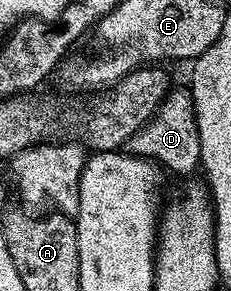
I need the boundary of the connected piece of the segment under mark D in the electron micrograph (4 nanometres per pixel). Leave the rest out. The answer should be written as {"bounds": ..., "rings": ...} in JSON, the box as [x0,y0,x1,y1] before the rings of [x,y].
{"bounds":[124,89,201,177],"rings":[[[171,89],[161,102],[157,112],[137,132],[129,137],[124,147],[125,153],[139,158],[155,161],[163,169],[189,177],[194,170],[199,169],[201,163],[199,130],[196,128],[194,102],[187,89]]]}

